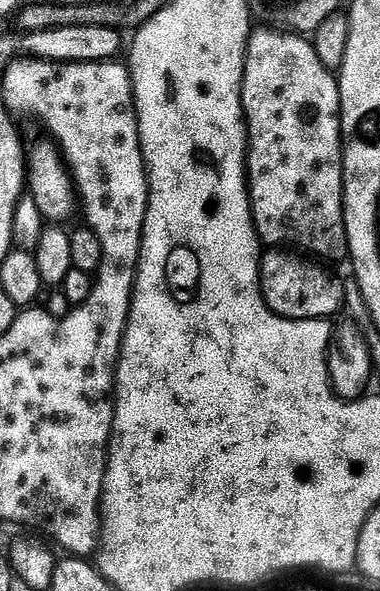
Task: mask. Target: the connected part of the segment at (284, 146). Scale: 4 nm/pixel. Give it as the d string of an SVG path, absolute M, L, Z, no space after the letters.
M255 27L246 43L246 65L242 79L242 115L246 118L248 133L248 187L250 190L250 209L254 215L254 229L258 231L258 239L266 246L294 246L299 244L307 253L326 260L346 260L350 251L350 243L346 237L346 210L342 198L344 183L344 153L342 151L342 103L338 93L338 82L335 73L328 71L324 62L316 58L313 43L305 35L295 34L289 30L279 30L277 27Z

